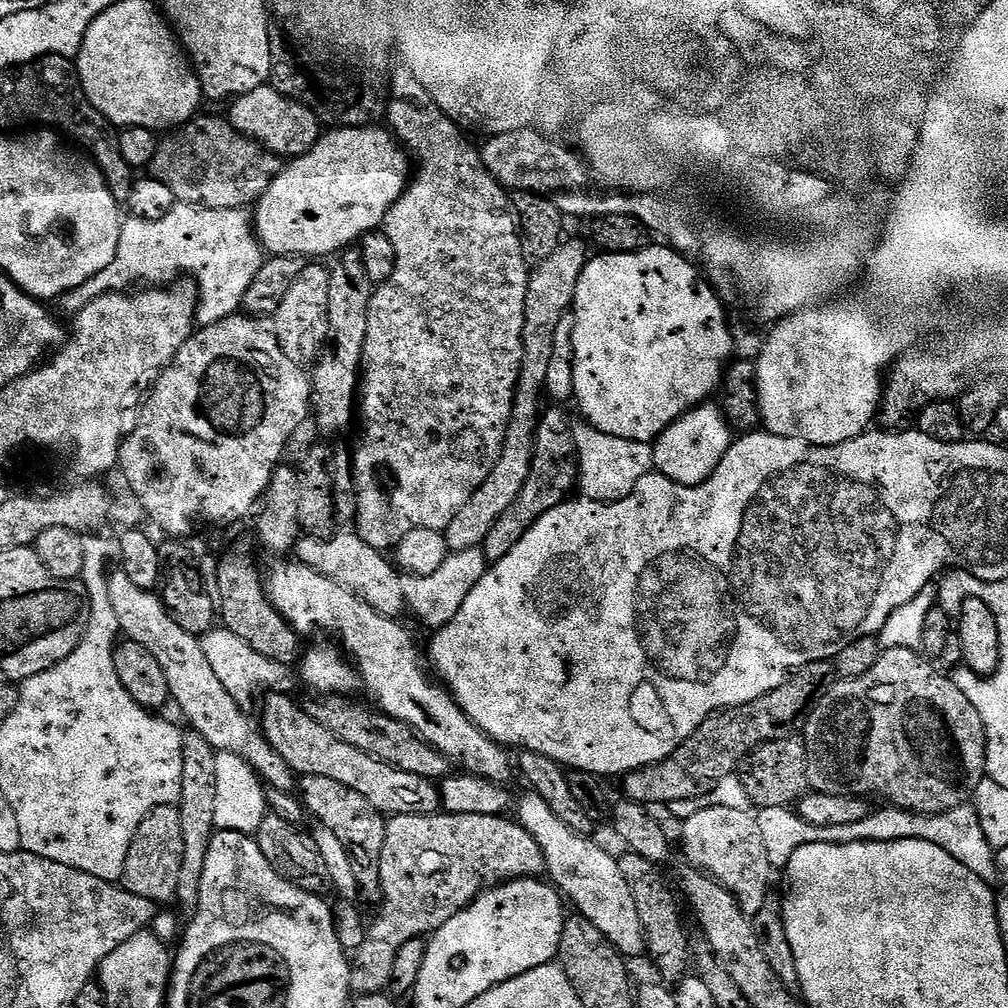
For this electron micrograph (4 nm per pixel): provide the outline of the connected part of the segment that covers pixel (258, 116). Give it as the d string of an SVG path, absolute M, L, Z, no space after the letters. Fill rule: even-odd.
M274 86L250 90L250 94L237 96L231 101L230 107L232 107L231 124L243 136L257 140L281 158L304 156L320 141L322 125L316 113L300 101L284 96Z

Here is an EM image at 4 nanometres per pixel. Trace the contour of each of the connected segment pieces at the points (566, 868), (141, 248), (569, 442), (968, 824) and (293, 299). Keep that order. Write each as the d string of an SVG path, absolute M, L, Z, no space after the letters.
M525 791L525 796L520 800L520 816L518 823L525 828L542 846L544 851L544 865L551 883L570 901L579 915L585 916L611 944L616 947L621 956L644 956L646 941L644 939L644 926L642 918L636 909L634 894L630 886L626 886L626 878L622 878L620 861L611 856L604 848L595 844L595 839L578 834L550 810L546 802L537 792Z
M177 202L166 218L125 219L114 262L110 262L106 270L98 270L98 274L82 282L82 286L65 292L59 297L58 305L62 311L75 314L107 292L126 292L137 286L167 286L181 279L183 274L195 280L200 290L197 325L222 322L222 318L241 311L246 290L250 290L250 282L254 282L254 274L258 274L265 259L253 217L245 209L199 208L196 204Z
M545 407L540 413L540 421L536 427L534 458L530 466L530 478L526 478L526 486L522 486L522 494L514 498L510 510L506 510L506 514L502 514L498 522L494 522L490 534L486 534L484 539L482 547L489 565L497 564L499 560L506 558L506 554L510 554L510 550L514 550L514 546L518 546L518 542L526 538L526 530L530 530L530 526L534 526L534 522L538 522L542 514L554 510L554 506L563 504L569 499L577 487L578 461L576 459L576 439L572 433L573 421L568 420L567 414L560 409L563 407L552 407L556 408Z
M971 803L958 806L949 812L937 816L922 816L919 812L906 812L903 808L881 807L881 812L871 811L862 822L853 822L847 826L816 826L800 817L799 811L791 807L759 809L756 821L758 830L762 830L762 842L766 845L766 858L773 866L786 866L794 854L807 844L852 844L854 842L890 842L891 840L925 840L942 846L946 854L958 858L966 870L974 870L982 882L995 885L998 880L996 852L982 832L978 814Z
M305 263L302 274L298 274L294 286L287 291L282 298L281 305L278 306L274 317L274 340L282 346L286 358L290 358L295 364L305 366L315 365L320 359L321 352L324 351L324 344L328 341L328 315L330 314L330 271L327 267L323 268L323 263Z

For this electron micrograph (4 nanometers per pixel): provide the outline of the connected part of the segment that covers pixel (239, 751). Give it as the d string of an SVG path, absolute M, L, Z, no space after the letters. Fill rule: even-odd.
M116 570L108 577L110 604L114 606L114 614L118 614L121 633L127 639L138 642L158 658L158 666L166 673L166 686L171 703L180 707L180 712L189 720L193 731L202 734L206 742L219 752L241 756L268 788L277 788L283 792L295 793L298 788L298 777L286 766L286 758L270 746L263 731L247 716L248 712L240 707L231 697L221 679L214 674L213 667L205 657L200 645L201 637L190 634L174 622L163 599L155 591L134 586L130 578L126 578L123 570Z

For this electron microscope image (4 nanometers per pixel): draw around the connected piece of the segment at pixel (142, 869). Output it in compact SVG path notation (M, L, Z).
M157 806L146 814L146 818L138 826L138 834L134 834L134 842L130 842L130 854L126 854L124 879L122 886L130 894L138 894L138 898L150 898L157 902L172 900L178 890L178 874L182 867L182 818L176 806Z

